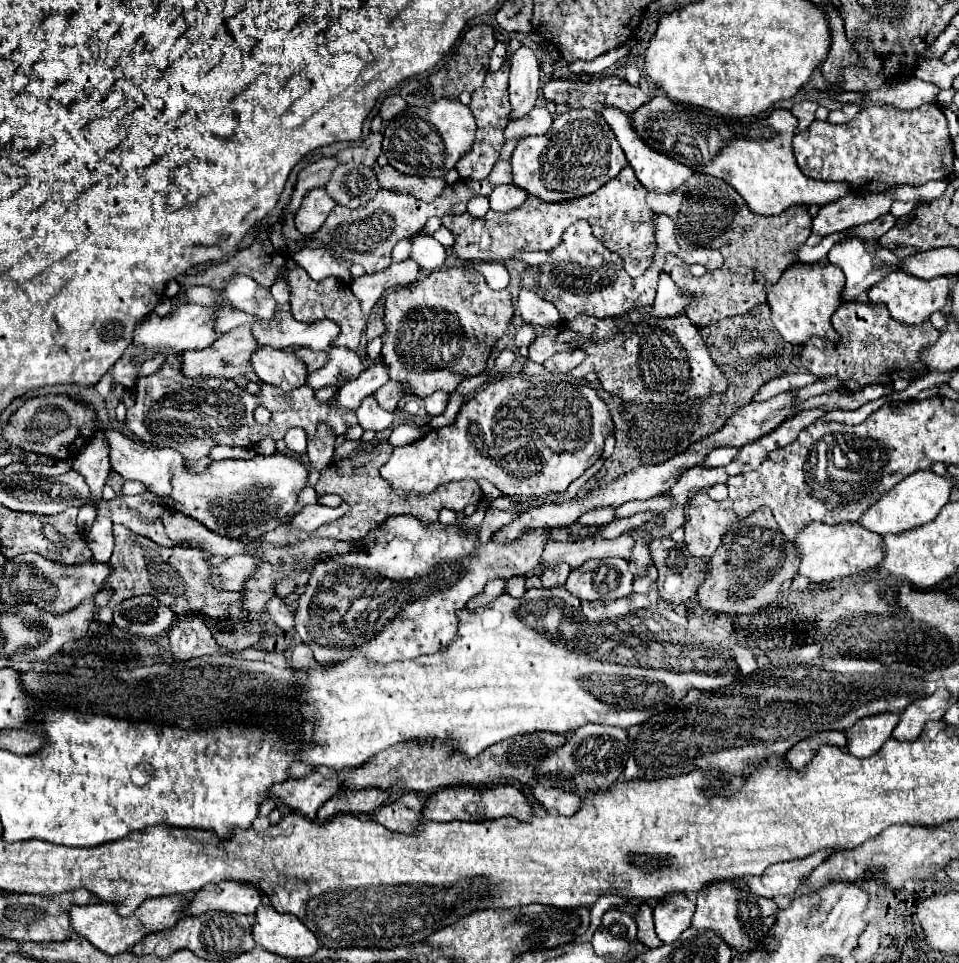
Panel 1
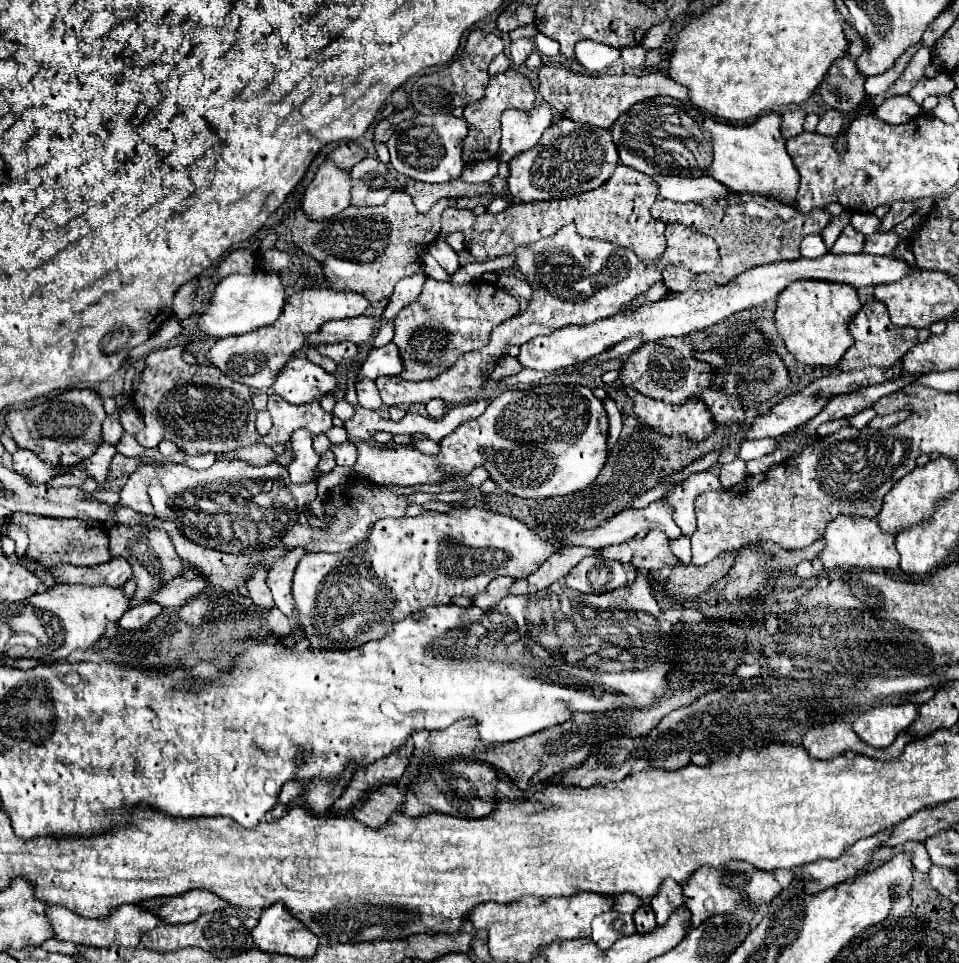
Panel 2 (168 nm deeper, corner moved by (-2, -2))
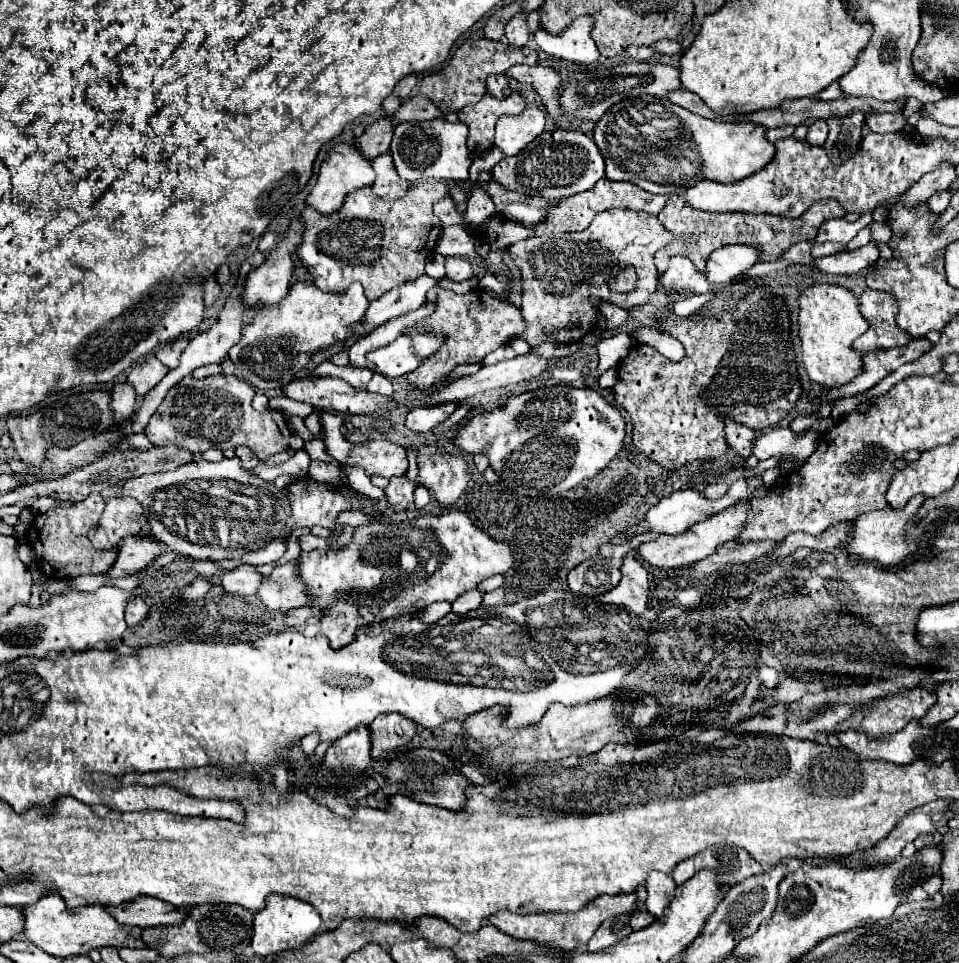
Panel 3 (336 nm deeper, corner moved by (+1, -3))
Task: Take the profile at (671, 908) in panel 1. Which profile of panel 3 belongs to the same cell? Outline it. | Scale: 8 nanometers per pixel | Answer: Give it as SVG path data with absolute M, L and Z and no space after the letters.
M651 872L645 880L645 888L647 888L645 908L655 918L661 918L665 906L671 902L675 888L677 888L673 878L669 874L663 874L663 872Z

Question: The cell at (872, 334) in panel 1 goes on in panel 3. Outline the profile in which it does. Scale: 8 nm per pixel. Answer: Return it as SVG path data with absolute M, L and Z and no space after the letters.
M867 288L859 298L859 312L869 322L869 330L853 344L859 354L905 346L907 342L911 342L911 338L903 330L897 330L897 300L891 294Z

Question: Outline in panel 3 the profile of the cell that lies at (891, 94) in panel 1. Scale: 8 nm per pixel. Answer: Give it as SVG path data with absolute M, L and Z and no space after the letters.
M869 114L865 118L865 124L871 132L877 134L889 134L889 132L901 132L907 124L903 114Z

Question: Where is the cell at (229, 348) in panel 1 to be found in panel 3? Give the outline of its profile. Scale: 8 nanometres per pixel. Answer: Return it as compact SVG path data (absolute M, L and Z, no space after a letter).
M309 280L295 282L283 302L257 310L253 322L243 328L239 344L231 350L231 362L251 386L259 390L281 388L301 378L315 352L323 352L337 342L351 340L355 336L353 326L365 320L367 308L369 300L363 294L361 282L353 282L341 294L321 292Z

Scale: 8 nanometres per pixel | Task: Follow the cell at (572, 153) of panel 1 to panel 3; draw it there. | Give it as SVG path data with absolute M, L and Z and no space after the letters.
M547 130L537 142L521 150L521 154L503 158L493 166L491 174L497 184L525 196L567 198L593 188L595 182L605 176L605 162L589 134L579 130Z

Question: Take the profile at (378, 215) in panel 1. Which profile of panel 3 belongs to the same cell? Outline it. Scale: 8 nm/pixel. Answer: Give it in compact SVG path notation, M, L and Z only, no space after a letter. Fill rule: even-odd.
M423 180L419 186L409 188L405 198L393 202L385 202L365 186L353 190L333 214L323 216L307 206L303 212L307 232L301 248L297 248L297 256L321 290L341 292L351 282L361 282L369 300L381 298L393 286L425 274L425 262L435 252L441 232L433 214L433 202L443 196L447 196L447 184ZM335 218L339 218L339 228L331 230L331 220Z

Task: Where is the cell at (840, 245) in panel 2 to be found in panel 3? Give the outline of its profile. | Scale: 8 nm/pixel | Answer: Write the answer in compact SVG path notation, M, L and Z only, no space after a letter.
M863 214L859 220L849 222L845 218L831 218L825 220L817 232L817 238L813 238L811 244L823 244L823 242L849 242L861 228L865 228L871 222L871 214Z

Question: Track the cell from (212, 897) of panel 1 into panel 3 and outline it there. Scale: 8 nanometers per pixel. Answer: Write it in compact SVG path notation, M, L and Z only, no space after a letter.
M135 898L133 902L125 902L121 906L105 906L107 912L125 926L167 926L181 924L187 916L187 910L177 906L169 906L169 902L161 902L157 898Z

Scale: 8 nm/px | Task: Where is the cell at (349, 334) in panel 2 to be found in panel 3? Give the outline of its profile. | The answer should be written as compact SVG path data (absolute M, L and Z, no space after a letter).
M419 276L413 282L403 282L401 286L395 286L393 290L389 290L387 294L369 304L369 310L365 314L367 320L361 326L357 326L357 334L363 336L391 318L421 308L427 300L425 294L431 286L435 286L435 278L429 276Z

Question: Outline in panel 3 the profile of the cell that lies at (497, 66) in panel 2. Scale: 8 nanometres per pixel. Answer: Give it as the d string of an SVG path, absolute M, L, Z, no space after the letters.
M493 74L493 78L489 78L487 82L487 92L493 96L493 98L507 98L509 96L509 80L505 74Z

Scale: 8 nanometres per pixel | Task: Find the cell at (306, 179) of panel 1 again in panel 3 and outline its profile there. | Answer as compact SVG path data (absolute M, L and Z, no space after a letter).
M389 116L375 120L371 126L365 128L365 134L357 138L357 148L369 160L389 152L389 144L391 144L395 128L397 128L397 122L393 122Z

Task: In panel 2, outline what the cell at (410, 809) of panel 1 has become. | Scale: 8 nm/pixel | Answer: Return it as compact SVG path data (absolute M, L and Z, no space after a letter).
M382 785L368 795L368 801L354 811L354 817L372 829L380 829L392 813L400 813L404 795L396 785Z

